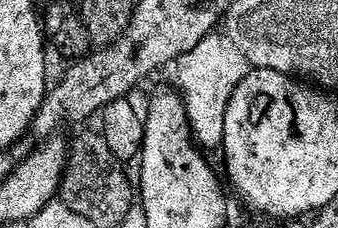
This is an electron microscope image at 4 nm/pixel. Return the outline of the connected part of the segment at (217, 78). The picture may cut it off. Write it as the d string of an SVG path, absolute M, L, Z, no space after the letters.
M214 33L199 41L191 53L187 53L179 61L181 67L180 94L185 101L189 127L193 130L193 138L198 147L206 152L220 152L225 146L225 122L227 121L227 105L239 89L239 85L249 76L251 65L239 49L235 41L231 41L224 33Z

